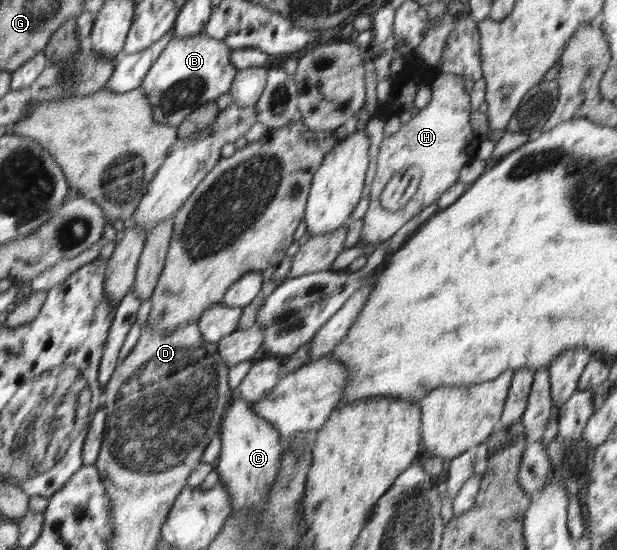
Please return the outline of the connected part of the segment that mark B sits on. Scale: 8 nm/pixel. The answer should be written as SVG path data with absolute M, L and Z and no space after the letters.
M202 31L185 38L173 37L143 77L141 88L150 102L154 121L176 128L187 115L199 107L210 101L216 101L224 93L229 93L237 70L237 67L231 62L231 49L226 43L219 39L212 39Z

